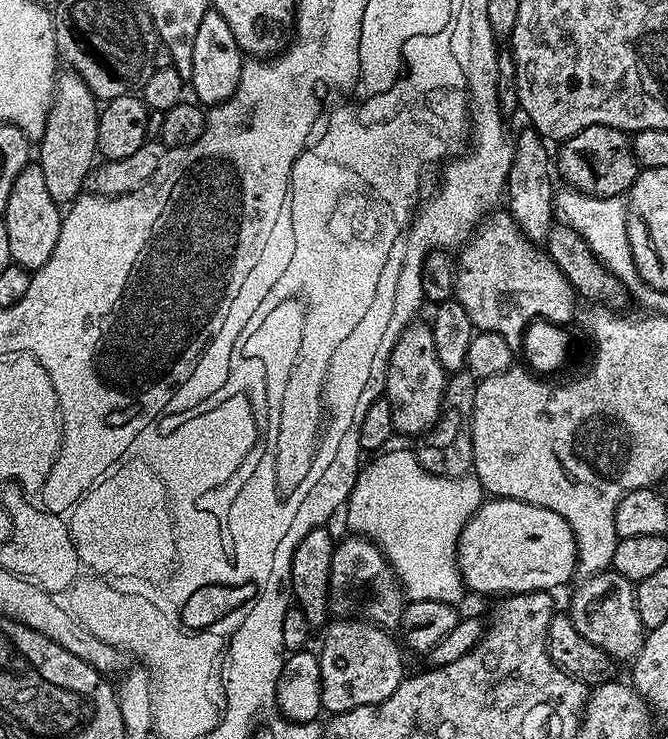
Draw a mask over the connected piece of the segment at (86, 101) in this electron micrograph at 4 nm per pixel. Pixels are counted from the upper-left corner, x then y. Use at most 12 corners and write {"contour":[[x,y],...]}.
{"contour":[[61,71],[38,163],[56,204],[85,191],[98,160],[100,108]]}

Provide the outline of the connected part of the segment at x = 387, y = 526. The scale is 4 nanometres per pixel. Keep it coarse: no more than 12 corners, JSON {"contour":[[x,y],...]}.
{"contour":[[384,450],[348,532],[384,551],[409,601],[459,605],[456,547],[486,493]]}

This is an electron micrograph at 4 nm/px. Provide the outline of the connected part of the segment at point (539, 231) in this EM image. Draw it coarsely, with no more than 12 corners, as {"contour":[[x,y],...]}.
{"contour":[[545,137],[515,139],[507,211],[533,242],[554,226]]}

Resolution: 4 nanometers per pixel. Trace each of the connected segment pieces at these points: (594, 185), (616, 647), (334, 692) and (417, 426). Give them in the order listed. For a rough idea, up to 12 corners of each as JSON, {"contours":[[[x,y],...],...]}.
{"contours":[[[586,126],[563,141],[563,183],[624,196],[642,171],[629,133]],[[589,576],[566,608],[613,661],[644,645],[633,581]],[[336,618],[318,648],[322,709],[380,704],[406,669],[389,629]],[[431,323],[399,329],[384,392],[396,432],[440,419],[444,363]]]}

